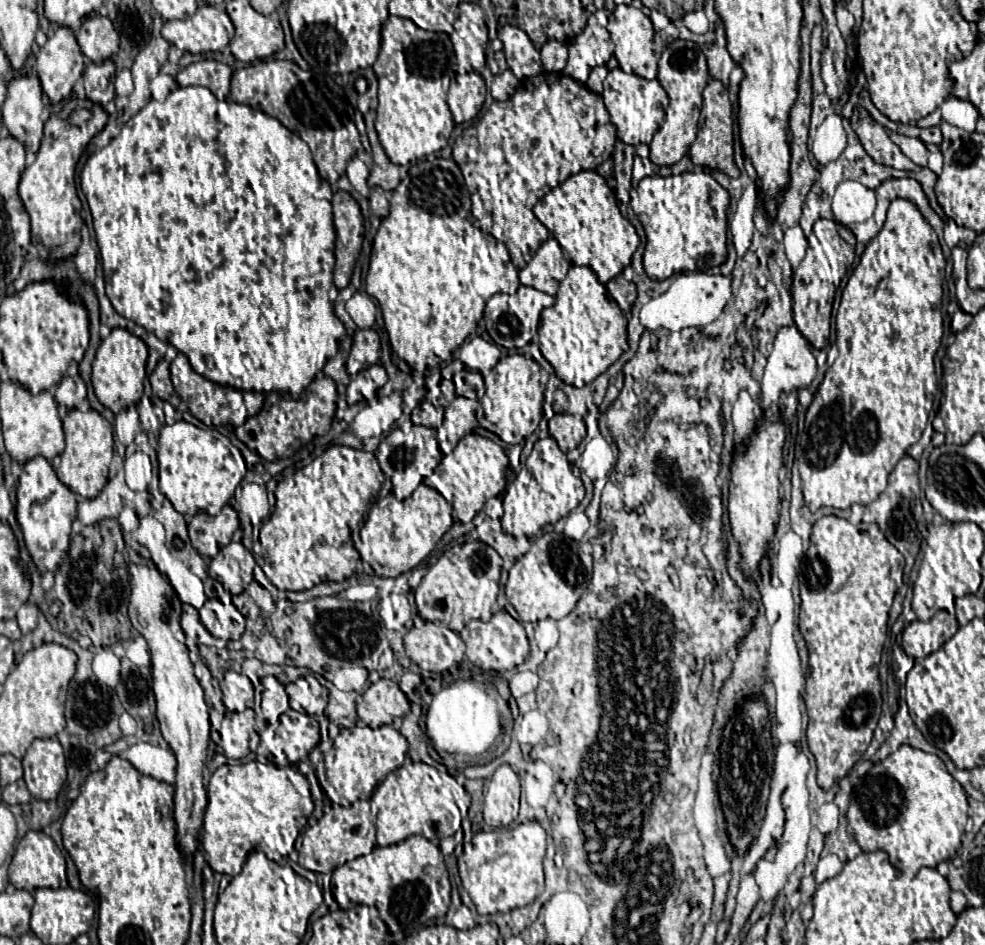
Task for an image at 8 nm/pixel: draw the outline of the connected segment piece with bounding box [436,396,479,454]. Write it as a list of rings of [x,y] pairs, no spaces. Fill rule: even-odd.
[[[459,396],[447,410],[444,410],[442,425],[436,429],[436,438],[443,454],[451,453],[459,440],[477,426],[475,418],[477,406],[479,406],[477,400]]]

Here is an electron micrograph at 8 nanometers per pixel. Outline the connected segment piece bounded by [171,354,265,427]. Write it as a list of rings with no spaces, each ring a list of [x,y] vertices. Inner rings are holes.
[[[177,354],[177,358],[171,362],[171,380],[177,396],[189,406],[189,412],[207,426],[221,426],[221,424],[240,426],[248,417],[257,415],[265,402],[265,395],[259,392],[239,392],[199,376],[197,372],[193,372],[187,356],[183,354]]]

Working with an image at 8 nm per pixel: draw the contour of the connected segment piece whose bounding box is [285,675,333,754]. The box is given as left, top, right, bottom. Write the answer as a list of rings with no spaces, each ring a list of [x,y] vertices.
[[[313,675],[300,677],[286,685],[289,705],[299,713],[313,717],[319,725],[320,740],[315,748],[327,753],[333,748],[333,740],[329,738],[327,717],[324,710],[328,704],[328,690],[323,687]]]

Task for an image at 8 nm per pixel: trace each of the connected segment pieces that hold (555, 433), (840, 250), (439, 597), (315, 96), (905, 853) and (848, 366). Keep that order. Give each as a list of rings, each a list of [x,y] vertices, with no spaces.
[[[557,413],[549,420],[549,434],[557,440],[563,452],[575,450],[587,436],[586,425],[581,418],[571,414]]]
[[[819,219],[813,227],[832,227],[832,238],[825,238],[822,242],[817,238],[817,246],[807,248],[807,256],[803,262],[793,270],[793,320],[799,332],[807,338],[807,342],[823,350],[829,340],[831,328],[831,306],[835,298],[835,290],[855,260],[856,239],[853,233],[845,226],[834,220]]]
[[[479,540],[449,548],[437,560],[437,564],[429,568],[421,584],[415,588],[415,604],[419,616],[429,622],[451,622],[450,628],[455,632],[465,628],[469,620],[489,620],[497,602],[501,564],[501,556],[491,546]]]
[[[261,60],[235,70],[231,76],[231,100],[259,108],[261,112],[277,118],[291,132],[297,132],[297,136],[309,144],[319,176],[331,184],[345,174],[345,166],[358,150],[349,140],[349,131],[339,122],[333,106],[329,106],[329,102],[321,96],[311,72],[301,70],[295,62]]]
[[[901,746],[857,782],[847,810],[849,830],[863,852],[885,850],[889,862],[913,878],[923,866],[935,868],[961,848],[969,803],[961,784],[947,772],[939,756]]]
[[[895,198],[881,232],[865,246],[857,268],[843,288],[835,320],[835,346],[839,356],[827,368],[817,396],[807,408],[807,442],[795,450],[805,504],[813,512],[821,506],[849,508],[875,500],[883,488],[887,488],[887,478],[895,464],[907,454],[907,448],[921,438],[937,392],[934,358],[943,336],[943,270],[945,258],[935,230],[913,202]]]

